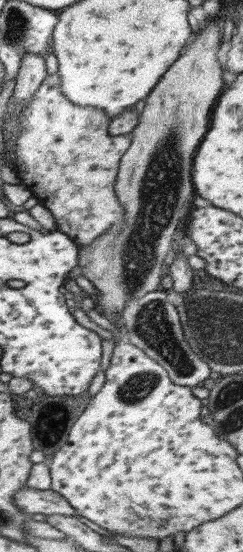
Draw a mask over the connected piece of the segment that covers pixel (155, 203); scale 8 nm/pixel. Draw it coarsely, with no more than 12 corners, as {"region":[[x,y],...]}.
{"region":[[209,18],[145,98],[120,160],[124,223],[78,247],[114,321],[161,289],[223,89]]}

